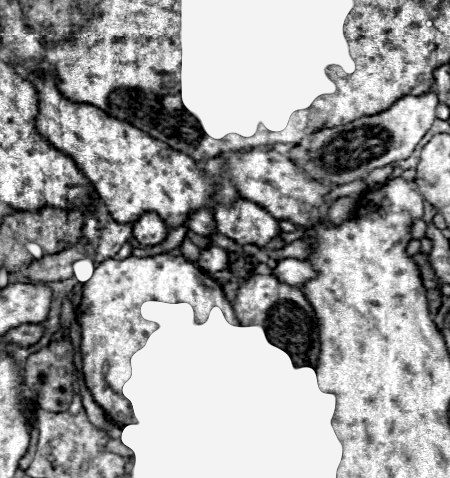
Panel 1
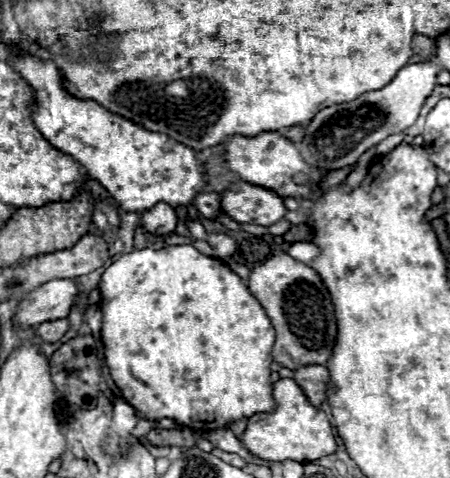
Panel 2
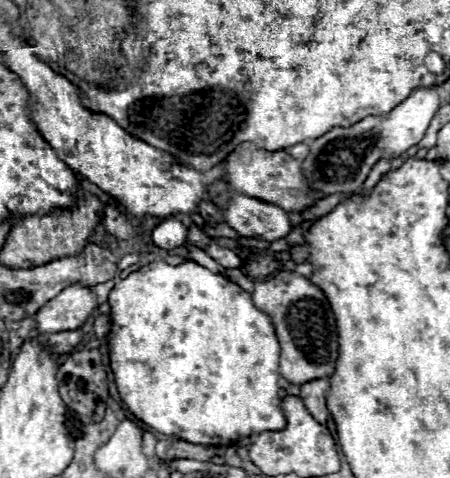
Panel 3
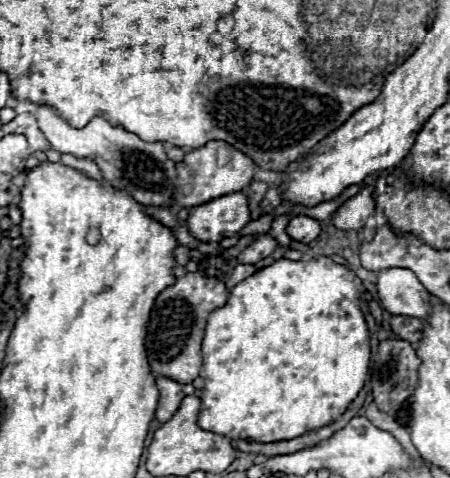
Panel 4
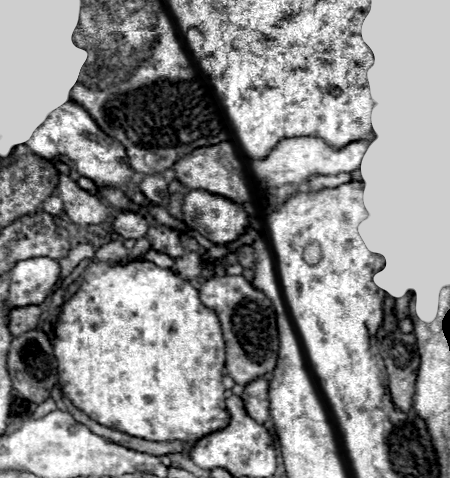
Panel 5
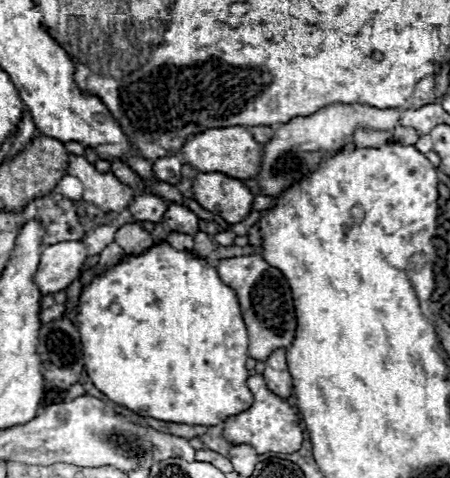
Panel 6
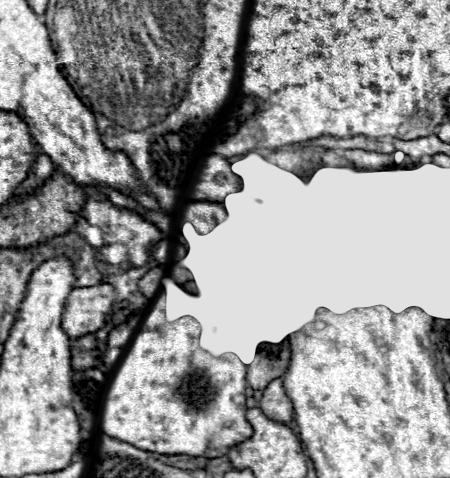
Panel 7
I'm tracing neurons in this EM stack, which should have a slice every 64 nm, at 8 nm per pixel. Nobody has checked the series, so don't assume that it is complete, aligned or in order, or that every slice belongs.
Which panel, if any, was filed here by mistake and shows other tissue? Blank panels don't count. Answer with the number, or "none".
none

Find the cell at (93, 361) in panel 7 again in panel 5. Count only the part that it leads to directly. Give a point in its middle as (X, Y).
(23, 320)

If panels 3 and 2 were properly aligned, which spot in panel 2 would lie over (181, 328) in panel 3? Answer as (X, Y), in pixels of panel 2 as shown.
(173, 313)

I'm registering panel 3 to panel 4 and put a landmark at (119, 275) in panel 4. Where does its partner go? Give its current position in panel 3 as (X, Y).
(355, 270)

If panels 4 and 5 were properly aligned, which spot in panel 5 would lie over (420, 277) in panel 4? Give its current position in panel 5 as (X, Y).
(9, 267)

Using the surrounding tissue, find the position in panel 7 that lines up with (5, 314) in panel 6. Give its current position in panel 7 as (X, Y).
(30, 363)

